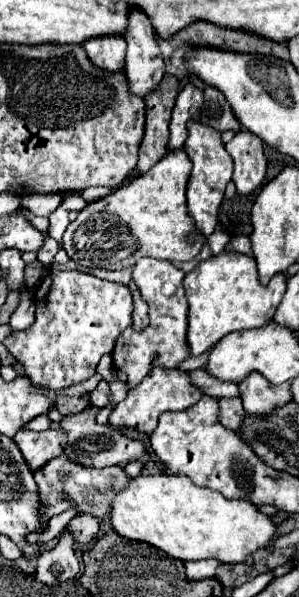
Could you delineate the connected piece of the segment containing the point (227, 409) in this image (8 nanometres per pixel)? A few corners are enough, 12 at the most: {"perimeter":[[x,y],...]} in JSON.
{"perimeter":[[220,398],[220,422],[238,430],[244,418],[240,398]]}

